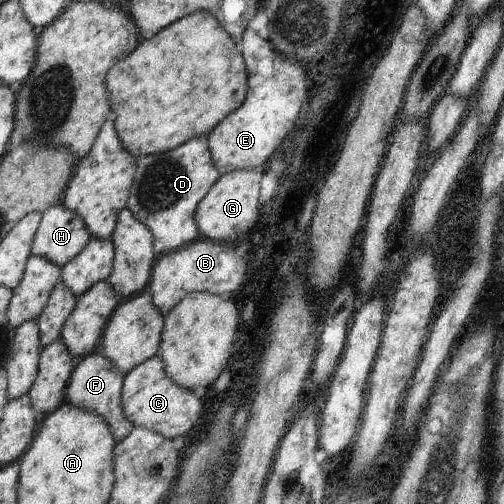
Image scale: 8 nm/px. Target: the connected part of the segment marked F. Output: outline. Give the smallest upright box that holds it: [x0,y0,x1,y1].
[67,354,136,443]

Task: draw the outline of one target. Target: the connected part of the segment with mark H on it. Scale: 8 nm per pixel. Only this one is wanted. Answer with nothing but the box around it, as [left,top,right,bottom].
[32,204,92,268]

